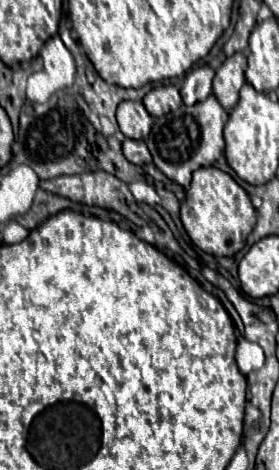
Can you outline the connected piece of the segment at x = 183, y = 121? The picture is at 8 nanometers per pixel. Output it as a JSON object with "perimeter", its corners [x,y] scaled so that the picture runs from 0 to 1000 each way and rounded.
{"perimeter":[[[756,200],[735,217],[713,217],[685,230],[649,226],[634,238],[613,238],[599,247],[556,251],[556,264],[541,272],[541,285],[527,294],[527,315],[548,332],[556,353],[613,383],[649,391],[663,404],[677,400],[685,370],[706,357],[763,353],[771,340],[799,328],[806,302],[799,302],[799,268],[814,260],[806,230],[778,217],[778,209]]]}

